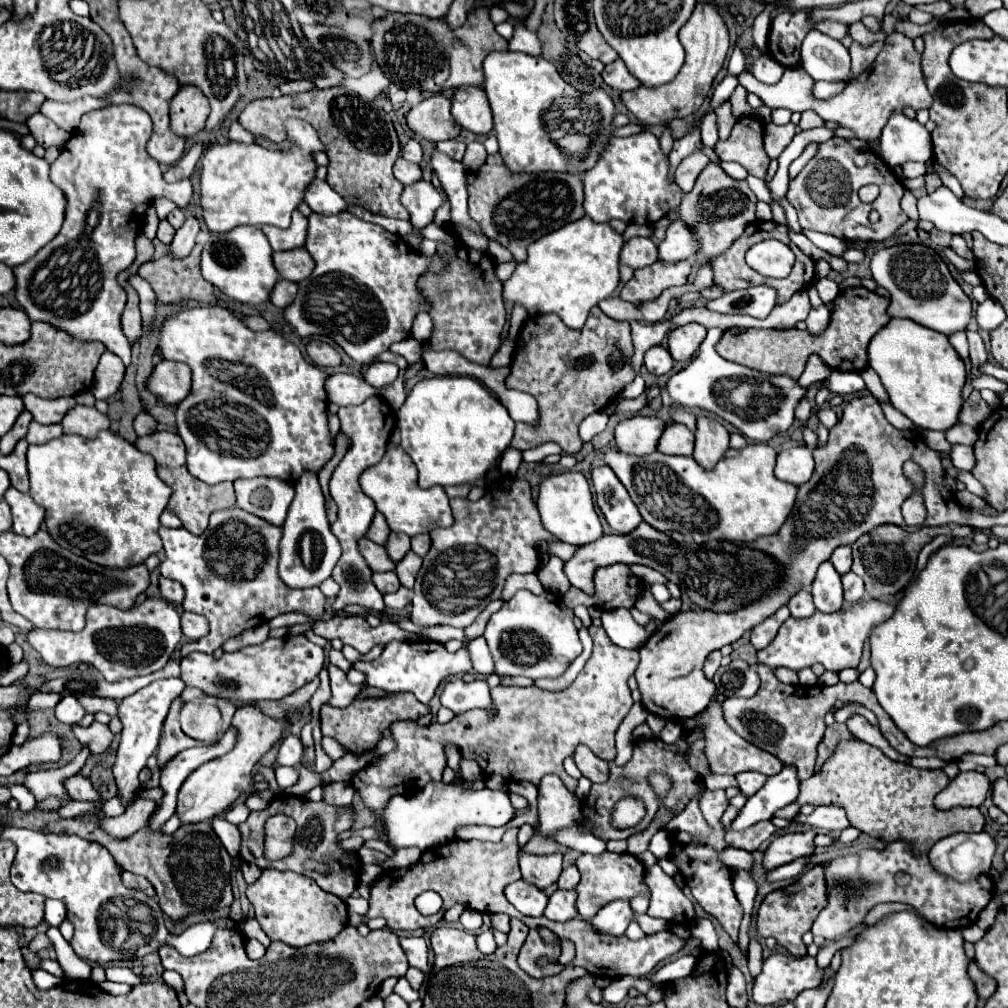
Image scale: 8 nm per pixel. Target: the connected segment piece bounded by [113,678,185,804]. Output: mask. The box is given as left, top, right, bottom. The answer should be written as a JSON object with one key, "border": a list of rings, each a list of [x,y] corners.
{"border":[[[167,678],[167,680],[157,680],[151,682],[149,686],[141,688],[133,696],[125,698],[119,704],[119,718],[123,722],[121,730],[121,742],[117,750],[117,762],[113,766],[113,776],[119,788],[119,796],[123,798],[125,804],[129,804],[135,796],[135,792],[141,788],[139,784],[139,772],[145,768],[147,758],[157,750],[159,740],[161,740],[161,730],[163,730],[163,720],[171,708],[171,702],[183,692],[185,684],[181,678]]]}

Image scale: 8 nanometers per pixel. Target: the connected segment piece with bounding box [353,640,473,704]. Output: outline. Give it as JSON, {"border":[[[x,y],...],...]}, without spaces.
{"border":[[[395,640],[385,646],[383,654],[377,660],[373,660],[373,662],[359,660],[353,664],[353,668],[359,670],[361,674],[365,674],[365,682],[369,686],[381,688],[385,692],[413,692],[417,696],[417,700],[423,704],[427,704],[435,696],[439,684],[445,678],[473,670],[465,648],[457,650],[455,654],[447,654],[443,644],[431,642],[431,640],[417,640],[417,642],[397,642]]]}

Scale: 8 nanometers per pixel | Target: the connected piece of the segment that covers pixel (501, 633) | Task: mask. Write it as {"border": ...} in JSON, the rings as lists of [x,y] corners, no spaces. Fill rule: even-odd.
{"border":[[[519,590],[489,618],[483,636],[495,660],[495,674],[499,676],[527,676],[533,680],[559,678],[581,654],[573,610],[567,608],[555,592],[543,592],[537,596],[529,590]]]}

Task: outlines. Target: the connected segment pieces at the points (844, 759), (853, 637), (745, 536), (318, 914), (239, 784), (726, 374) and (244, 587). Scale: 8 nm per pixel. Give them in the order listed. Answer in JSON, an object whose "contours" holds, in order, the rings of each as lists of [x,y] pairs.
{"contours":[[[[841,740],[837,742],[833,754],[823,762],[809,780],[801,782],[801,792],[795,802],[775,812],[777,818],[793,820],[803,804],[829,806],[839,804],[851,826],[857,830],[891,842],[907,842],[913,852],[925,854],[929,846],[951,832],[981,832],[985,826],[985,816],[979,808],[953,808],[941,812],[933,806],[935,794],[949,784],[949,778],[943,770],[919,770],[897,760],[889,760],[879,748],[865,744],[861,740]]],[[[869,600],[865,604],[855,604],[845,612],[835,612],[835,614],[815,612],[811,618],[805,618],[805,620],[789,618],[779,628],[779,634],[775,636],[775,640],[767,648],[757,652],[757,658],[759,662],[767,664],[771,670],[777,670],[777,668],[803,670],[813,666],[815,662],[823,664],[825,670],[833,670],[833,672],[839,672],[843,668],[857,668],[863,644],[871,628],[889,620],[893,612],[895,612],[893,604],[887,604],[881,600]]],[[[749,444],[741,450],[729,450],[713,470],[703,470],[693,458],[685,456],[667,456],[661,452],[653,452],[649,456],[637,458],[621,454],[617,450],[605,452],[605,464],[611,466],[617,478],[623,482],[643,520],[661,532],[677,530],[697,544],[705,544],[709,540],[753,542],[759,536],[771,536],[781,530],[781,524],[785,524],[789,512],[793,510],[797,486],[777,480],[777,476],[773,474],[775,462],[777,450],[773,450],[769,444]]],[[[265,868],[257,882],[247,886],[247,898],[255,908],[255,918],[271,940],[281,940],[301,948],[311,942],[325,942],[337,936],[347,924],[347,906],[341,898],[317,888],[317,882],[297,872]]],[[[245,704],[245,706],[237,708],[235,716],[233,716],[233,726],[237,726],[238,730],[235,748],[229,754],[225,754],[221,758],[215,758],[215,760],[209,760],[207,764],[199,766],[183,782],[183,786],[179,790],[179,796],[177,796],[177,810],[175,810],[175,814],[181,820],[181,824],[189,824],[189,822],[197,824],[197,822],[205,822],[209,818],[213,820],[213,816],[225,814],[225,810],[229,806],[233,806],[233,802],[241,794],[245,794],[247,790],[255,792],[263,800],[273,800],[273,796],[275,796],[273,792],[257,792],[253,788],[251,770],[261,760],[261,756],[281,738],[283,730],[285,730],[285,722],[269,718],[269,716],[261,714],[255,706]]],[[[721,328],[707,330],[707,338],[703,340],[691,364],[667,380],[667,394],[675,404],[683,408],[701,408],[713,412],[733,424],[743,436],[755,442],[767,442],[769,438],[791,426],[795,406],[807,394],[807,390],[789,376],[769,376],[723,360],[715,350],[715,344],[717,340],[721,340],[721,336]]],[[[235,506],[231,510],[213,512],[207,530],[199,536],[185,528],[161,528],[159,534],[165,550],[165,560],[159,566],[161,576],[181,582],[185,588],[183,610],[203,614],[211,628],[201,640],[185,644],[181,648],[183,656],[193,650],[213,652],[221,648],[225,640],[285,612],[303,612],[313,620],[325,614],[325,596],[317,588],[293,590],[277,576],[281,526],[265,524],[259,516]]]]}

